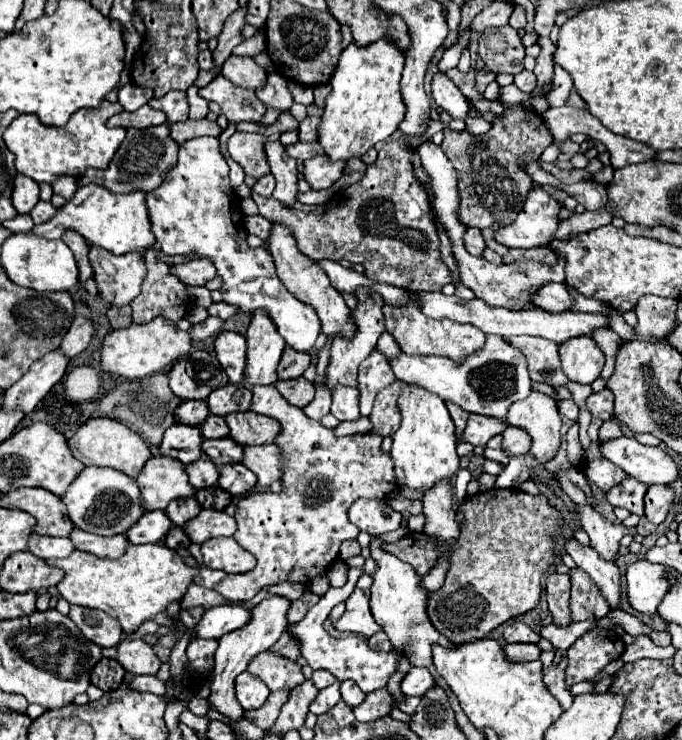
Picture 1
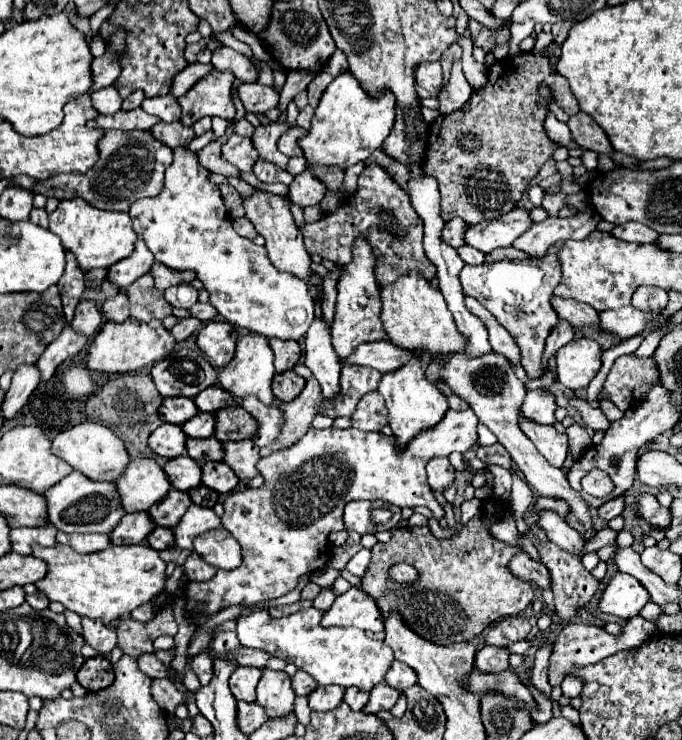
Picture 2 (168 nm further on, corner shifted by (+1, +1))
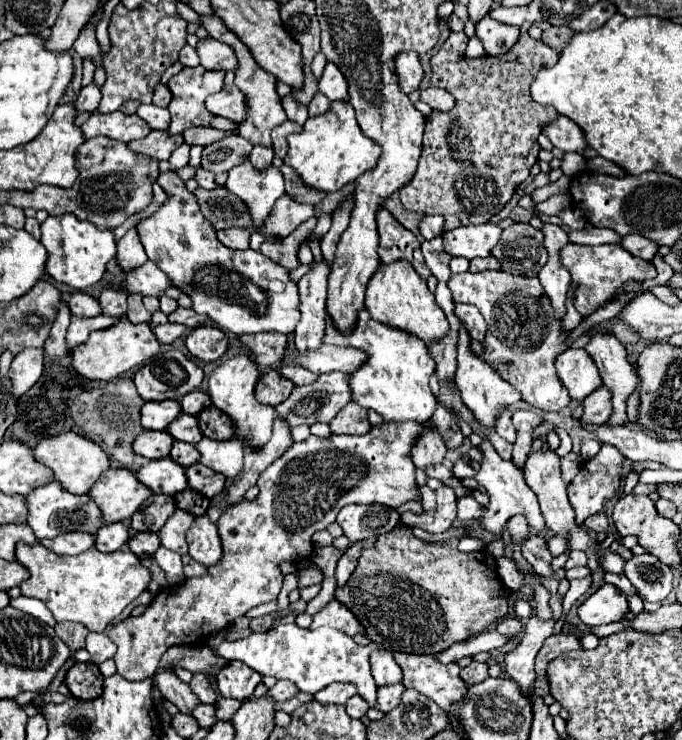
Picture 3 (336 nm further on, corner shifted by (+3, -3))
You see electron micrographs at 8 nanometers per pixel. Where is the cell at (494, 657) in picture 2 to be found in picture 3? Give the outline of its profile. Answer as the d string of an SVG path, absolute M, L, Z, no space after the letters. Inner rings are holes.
M472 662L462 670L462 680L472 686L488 678L488 664L486 662Z

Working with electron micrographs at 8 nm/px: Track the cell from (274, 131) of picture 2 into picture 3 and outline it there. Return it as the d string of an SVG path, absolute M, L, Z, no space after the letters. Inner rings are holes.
M202 16L202 26L208 30L208 34L210 34L212 38L216 38L216 40L220 40L220 42L232 46L234 52L236 52L238 70L236 70L236 80L234 80L234 84L236 84L236 86L246 94L246 98L248 98L248 116L246 116L246 120L238 126L238 134L240 134L242 138L246 138L248 142L252 142L254 146L272 146L272 140L270 140L272 128L288 120L288 118L286 118L286 112L284 112L284 108L282 108L280 96L276 94L276 78L256 64L256 60L254 60L254 56L250 54L250 50L242 44L242 40L240 40L234 32L230 32L230 30L224 26L224 22L222 22L220 18L216 18L216 16L212 16L212 18Z

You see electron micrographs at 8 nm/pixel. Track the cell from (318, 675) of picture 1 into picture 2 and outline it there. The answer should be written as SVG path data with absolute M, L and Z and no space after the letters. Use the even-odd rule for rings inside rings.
M298 670L292 678L292 688L294 688L294 692L296 692L296 696L308 696L318 684L306 674L306 672L302 672L302 670Z

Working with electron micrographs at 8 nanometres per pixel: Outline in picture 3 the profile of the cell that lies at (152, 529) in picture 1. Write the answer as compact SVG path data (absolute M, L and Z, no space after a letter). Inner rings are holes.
M114 522L102 526L102 530L96 534L96 548L100 552L116 552L122 550L132 536L132 530L124 522Z

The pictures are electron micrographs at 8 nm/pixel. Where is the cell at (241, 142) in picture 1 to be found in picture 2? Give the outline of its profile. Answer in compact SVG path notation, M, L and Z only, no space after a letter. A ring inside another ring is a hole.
M232 134L222 144L222 158L226 162L230 162L232 166L236 166L238 170L250 172L252 166L254 166L254 162L256 162L256 158L258 158L258 152L252 146L252 140L250 138L242 138L242 136Z

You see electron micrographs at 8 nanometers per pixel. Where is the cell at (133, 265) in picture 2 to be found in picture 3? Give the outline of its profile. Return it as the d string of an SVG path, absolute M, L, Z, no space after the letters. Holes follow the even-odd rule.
M132 228L124 238L118 240L116 260L118 260L118 266L120 266L124 272L136 270L138 266L142 266L142 264L148 260L146 252L144 252L144 246L140 244L138 234L136 234L134 228Z

